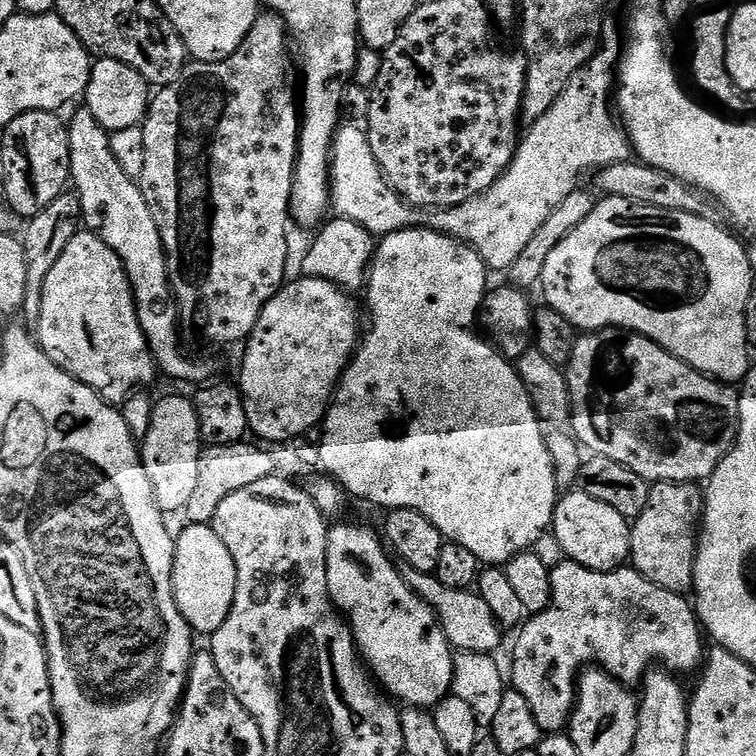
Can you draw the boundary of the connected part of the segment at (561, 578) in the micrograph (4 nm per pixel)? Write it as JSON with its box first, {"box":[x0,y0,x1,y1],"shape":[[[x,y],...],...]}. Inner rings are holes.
{"box":[510,558,706,733],"shape":[[[565,558],[560,561],[559,566],[551,569],[551,573],[552,597],[549,600],[549,604],[546,606],[544,612],[529,615],[519,631],[515,633],[517,636],[516,645],[512,648],[512,676],[510,672],[511,687],[518,694],[522,694],[522,698],[526,698],[527,704],[530,705],[530,710],[534,710],[534,718],[538,718],[538,726],[540,727],[541,733],[559,732],[571,721],[572,705],[576,703],[578,677],[582,669],[585,666],[591,665],[593,662],[602,666],[612,676],[615,676],[617,680],[621,680],[629,686],[639,685],[643,681],[644,673],[648,671],[650,665],[653,663],[652,656],[660,656],[659,663],[676,674],[692,671],[692,673],[695,673],[701,667],[702,661],[706,656],[706,643],[704,644],[705,633],[702,631],[699,615],[695,607],[690,603],[687,595],[679,592],[671,592],[654,582],[650,582],[642,573],[636,571],[631,566],[611,568],[608,572],[603,572],[602,570],[592,570],[586,566],[582,566],[578,562]]]}

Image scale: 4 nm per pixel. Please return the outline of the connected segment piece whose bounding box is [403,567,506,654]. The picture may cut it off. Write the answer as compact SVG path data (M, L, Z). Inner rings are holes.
M405 567L403 573L405 582L435 610L453 649L460 652L495 653L495 648L503 642L506 632L494 610L490 610L490 606L486 606L480 597L479 591L446 586L435 574L419 572L410 567Z

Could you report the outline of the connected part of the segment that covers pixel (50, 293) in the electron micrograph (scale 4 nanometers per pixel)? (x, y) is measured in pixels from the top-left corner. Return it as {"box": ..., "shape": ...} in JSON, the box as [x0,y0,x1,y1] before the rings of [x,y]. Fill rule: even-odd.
{"box":[38,230,158,406],"shape":[[[80,230],[70,239],[62,256],[46,274],[42,290],[42,314],[38,343],[55,364],[71,372],[77,380],[89,384],[96,393],[113,406],[123,405],[134,390],[143,389],[158,376],[156,360],[144,337],[136,309],[136,295],[118,254],[95,231]]]}

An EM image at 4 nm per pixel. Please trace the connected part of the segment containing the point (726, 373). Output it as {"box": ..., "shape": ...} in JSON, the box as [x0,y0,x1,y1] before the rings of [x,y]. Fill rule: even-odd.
{"box":[540,195,754,382],"shape":[[[605,195],[596,203],[594,210],[586,214],[582,226],[574,226],[554,251],[550,258],[546,258],[546,270],[542,270],[540,284],[544,288],[544,296],[547,307],[558,310],[558,314],[565,316],[571,322],[573,329],[584,332],[597,332],[600,328],[622,328],[630,332],[637,332],[646,338],[650,338],[655,344],[661,344],[668,349],[673,356],[677,356],[684,364],[690,365],[694,370],[711,376],[713,380],[721,382],[740,382],[748,375],[750,361],[748,361],[748,335],[746,334],[746,298],[750,298],[750,290],[754,287],[752,272],[754,266],[748,260],[748,248],[740,245],[724,228],[716,225],[715,219],[706,216],[695,216],[682,210],[670,210],[659,208],[653,204],[639,204],[633,200],[627,200],[621,196]]]}

